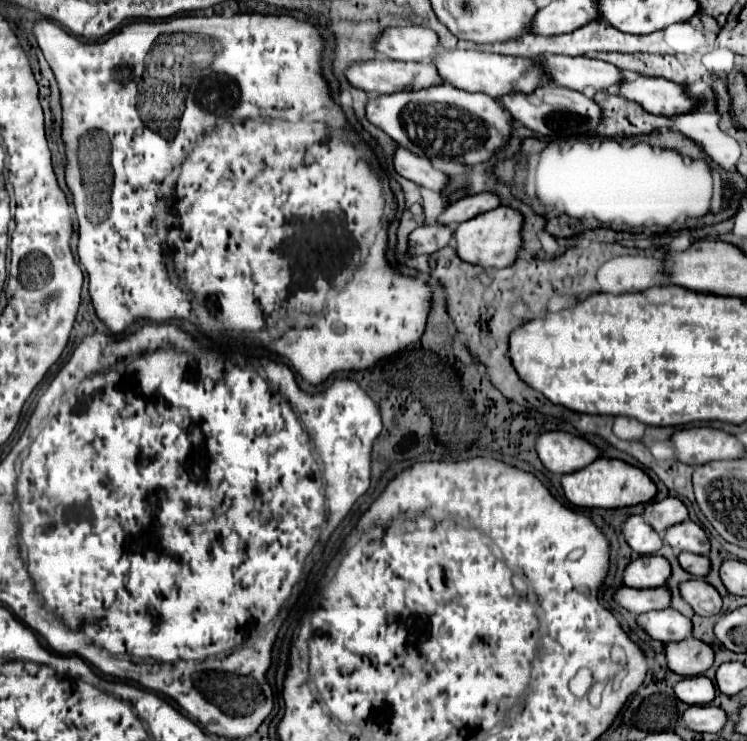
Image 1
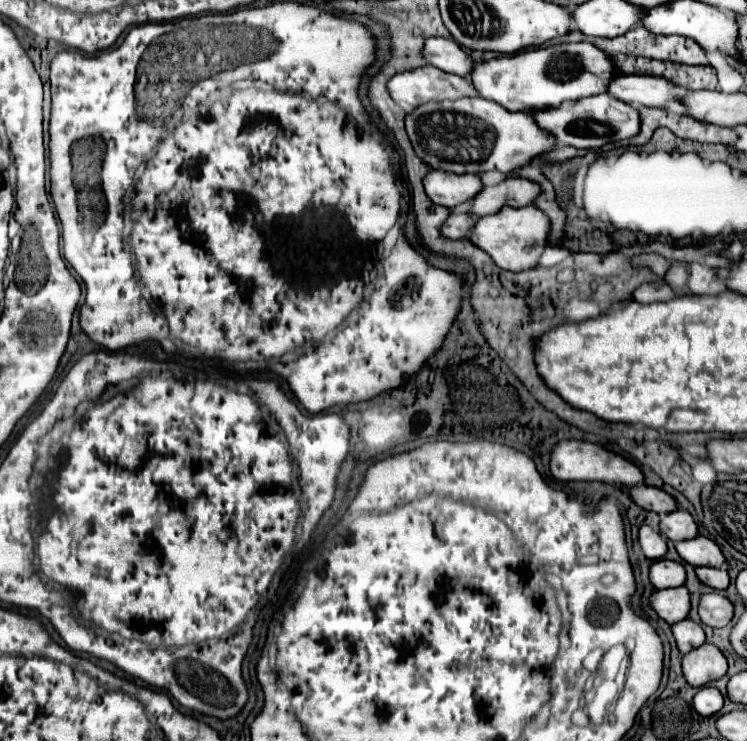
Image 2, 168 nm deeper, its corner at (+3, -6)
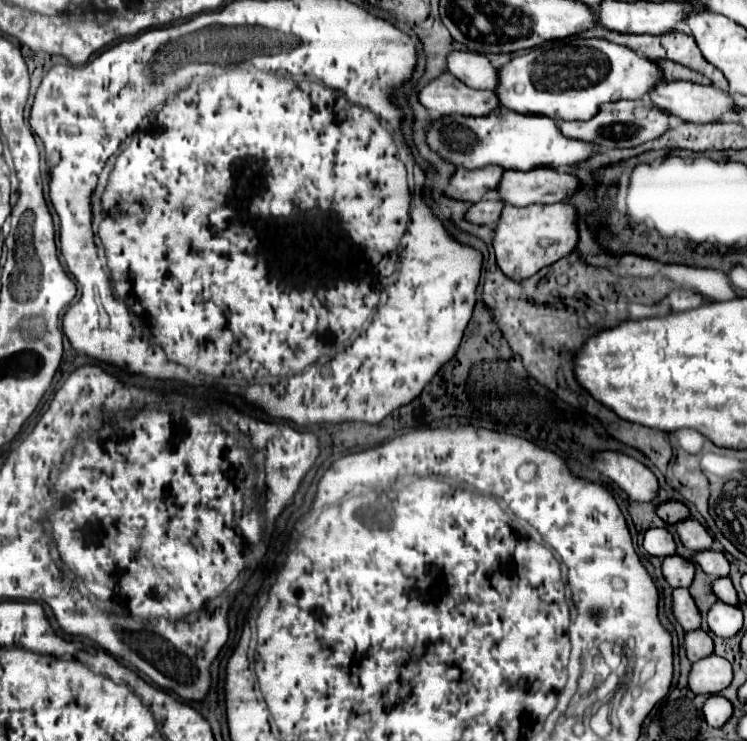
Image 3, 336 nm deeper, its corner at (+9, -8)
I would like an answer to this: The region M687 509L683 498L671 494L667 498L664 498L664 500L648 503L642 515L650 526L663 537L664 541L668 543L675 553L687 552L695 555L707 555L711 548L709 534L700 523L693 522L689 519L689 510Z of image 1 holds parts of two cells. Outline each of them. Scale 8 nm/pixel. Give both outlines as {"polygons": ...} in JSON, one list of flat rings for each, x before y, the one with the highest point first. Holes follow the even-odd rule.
{"polygons":[[[671,494,667,498,664,498,664,500,648,503,642,515,650,526,659,535,664,537,668,528,675,526,675,524,688,521,689,510,687,509,683,498]],[[690,519,668,528,663,539,675,553,687,552,695,555,707,555,711,548,709,534,700,523]]]}

